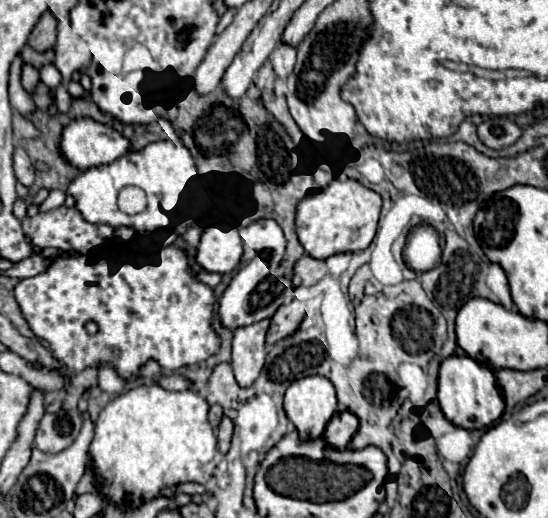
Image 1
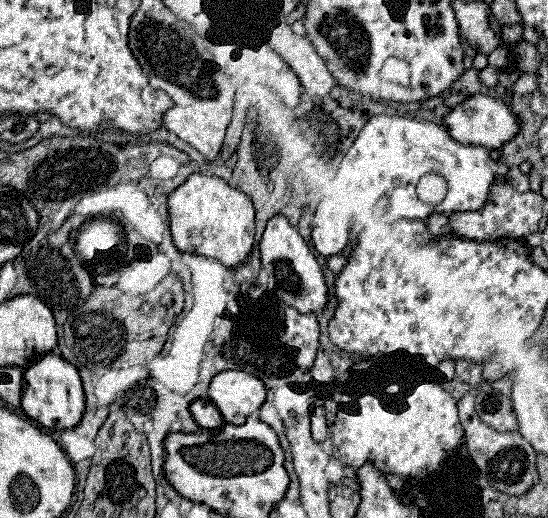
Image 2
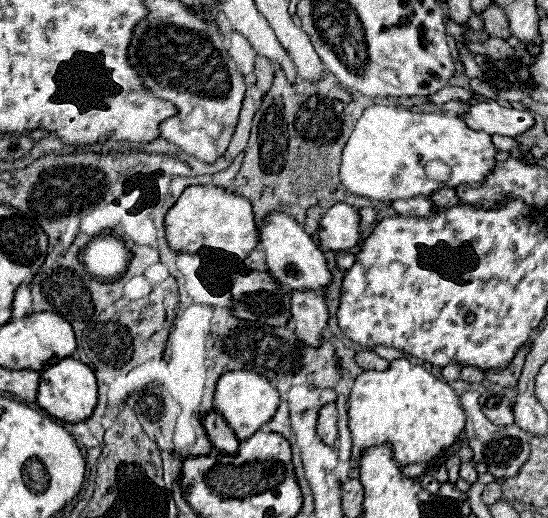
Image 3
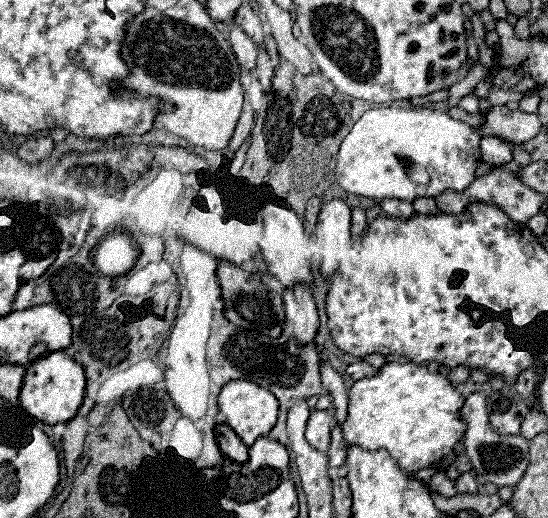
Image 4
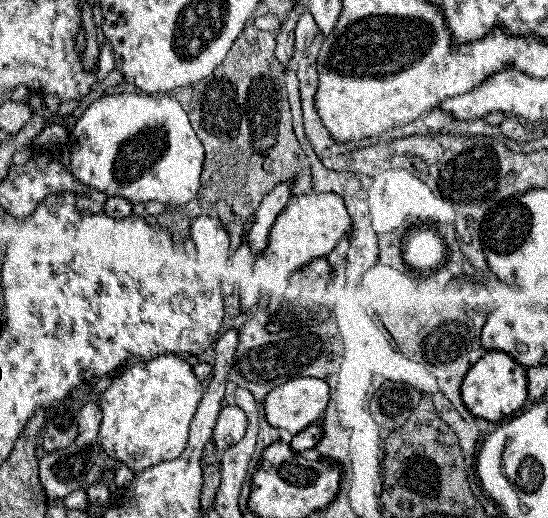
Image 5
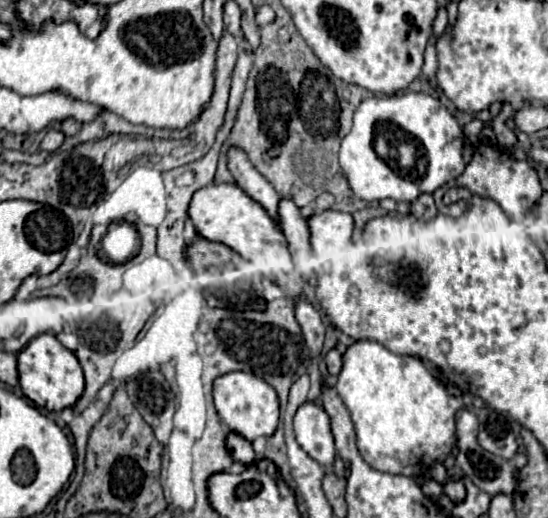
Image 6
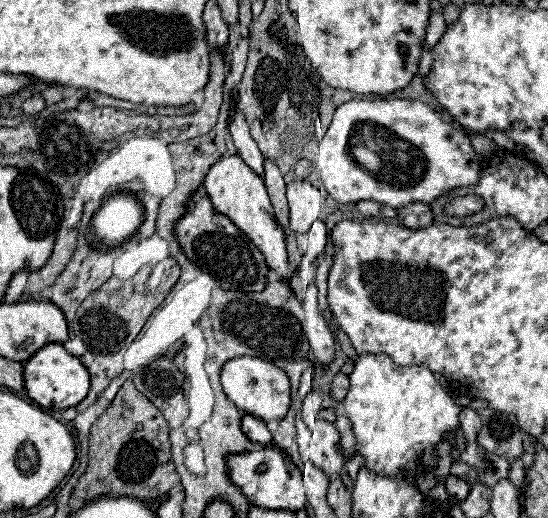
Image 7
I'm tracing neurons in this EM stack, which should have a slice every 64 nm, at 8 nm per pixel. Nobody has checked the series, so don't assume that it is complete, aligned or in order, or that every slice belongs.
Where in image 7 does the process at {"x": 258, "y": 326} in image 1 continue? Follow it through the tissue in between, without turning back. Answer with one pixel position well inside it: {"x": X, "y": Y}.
{"x": 275, "y": 185}

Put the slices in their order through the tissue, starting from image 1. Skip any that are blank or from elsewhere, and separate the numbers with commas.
1, 2, 3, 4, 5, 6, 7

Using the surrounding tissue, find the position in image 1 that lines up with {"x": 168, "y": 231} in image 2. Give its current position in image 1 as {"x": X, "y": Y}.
{"x": 376, "y": 229}

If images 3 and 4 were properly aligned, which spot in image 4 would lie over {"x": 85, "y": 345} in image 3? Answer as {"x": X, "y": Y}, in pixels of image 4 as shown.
{"x": 80, "y": 341}

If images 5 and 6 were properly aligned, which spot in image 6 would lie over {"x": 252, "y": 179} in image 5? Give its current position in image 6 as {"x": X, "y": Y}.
{"x": 290, "y": 175}

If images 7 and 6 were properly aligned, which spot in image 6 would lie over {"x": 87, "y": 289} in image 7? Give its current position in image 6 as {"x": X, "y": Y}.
{"x": 97, "y": 292}

